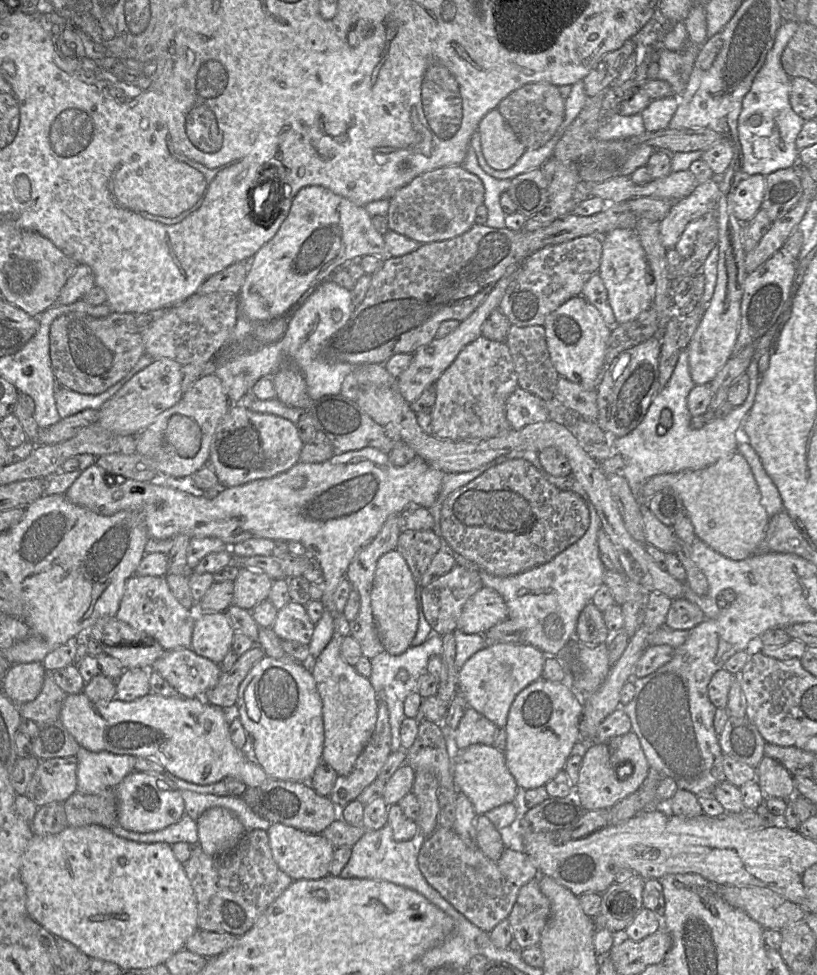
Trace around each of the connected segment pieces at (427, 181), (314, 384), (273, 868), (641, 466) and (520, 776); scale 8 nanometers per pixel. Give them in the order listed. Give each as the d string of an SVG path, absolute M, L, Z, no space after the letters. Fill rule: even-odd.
M461 166L426 171L389 198L388 229L421 244L459 236L475 224L476 209L484 202L482 181Z
M331 280L322 281L303 304L288 313L287 330L279 340L237 356L226 356L222 352L209 371L220 378L230 404L243 404L251 411L280 416L296 425L304 410L287 406L277 398L254 399L251 388L261 377L271 377L284 363L294 363L304 376L307 392L312 400L324 395L339 394L344 378L355 366L347 362L328 362L321 357L321 351L328 339L346 324L353 311L349 290Z
M261 829L247 831L231 852L221 856L207 855L198 844L193 845L191 856L183 866L196 896L198 929L231 933L237 937L249 931L267 907L294 881L278 868L273 859L267 831Z
M775 325L754 342L755 353L746 371L750 378L750 385L745 402L734 407L726 417L715 419L701 429L693 429L690 426L692 415L687 406L687 398L695 383L690 374L688 352L687 350L681 351L669 382L654 397L642 422L632 432L614 441L616 452L621 454L625 461L622 476L627 479L630 489L640 505L643 504L641 503L641 489L649 478L660 474L704 469L738 452L737 447L742 438L743 424L755 402L761 382L759 360L765 353L769 352L778 326ZM664 409L668 409L672 413L672 425L669 428L660 424L661 413Z
M540 678L519 692L508 713L505 726L507 741L504 750L506 765L517 786L524 790L545 786L560 771L565 769L568 758L580 741L579 724L582 717L585 695L574 693L565 682L552 682Z

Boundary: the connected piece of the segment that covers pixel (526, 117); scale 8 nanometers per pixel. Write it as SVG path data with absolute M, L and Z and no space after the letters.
M546 82L529 83L506 96L497 109L524 146L536 149L549 141L563 122L565 99L555 85Z

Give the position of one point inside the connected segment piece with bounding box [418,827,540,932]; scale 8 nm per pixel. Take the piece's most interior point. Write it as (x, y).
(484, 891)

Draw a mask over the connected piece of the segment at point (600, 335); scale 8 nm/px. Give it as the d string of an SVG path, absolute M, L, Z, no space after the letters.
M578 295L551 312L543 327L551 362L560 377L586 390L597 390L605 372L605 353L611 334L599 311L582 295Z

